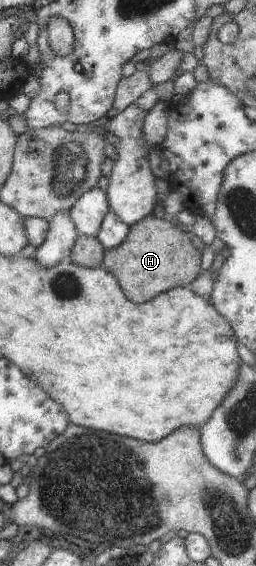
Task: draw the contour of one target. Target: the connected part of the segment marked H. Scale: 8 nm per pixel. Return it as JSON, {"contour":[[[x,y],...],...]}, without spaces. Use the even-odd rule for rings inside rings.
{"contour":[[[154,215],[146,216],[138,224],[130,227],[126,240],[116,246],[116,249],[105,250],[101,268],[115,276],[120,289],[126,294],[126,299],[134,302],[148,302],[154,296],[159,296],[171,289],[187,287],[203,272],[201,252],[195,248],[187,233],[170,222],[169,217],[156,218]]]}

